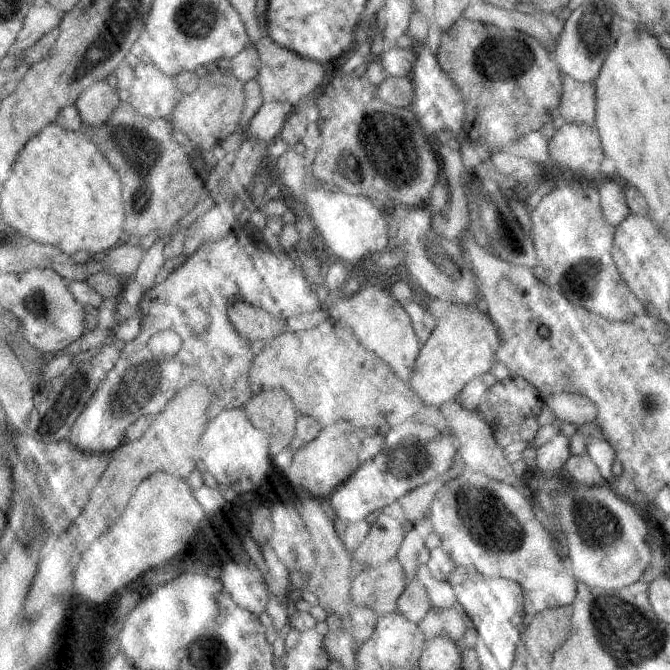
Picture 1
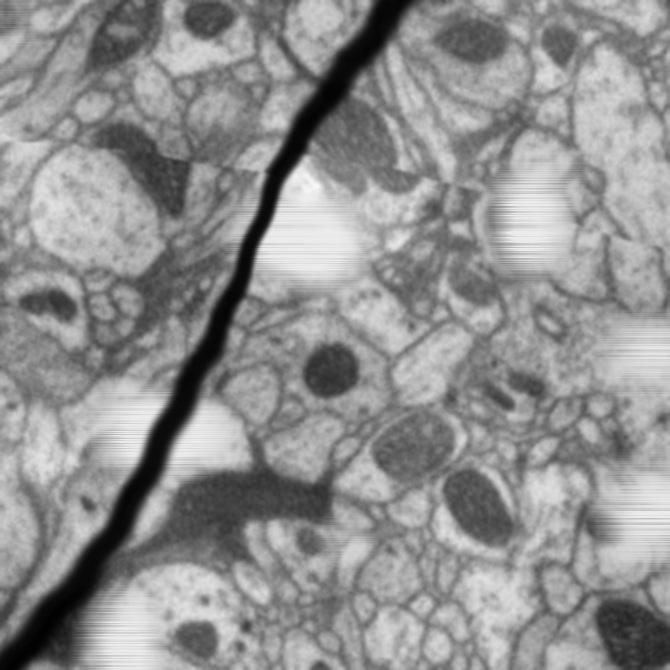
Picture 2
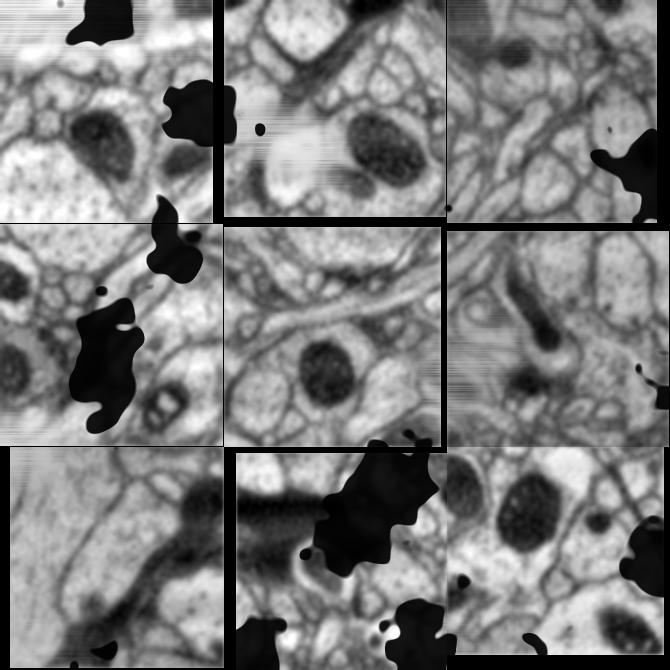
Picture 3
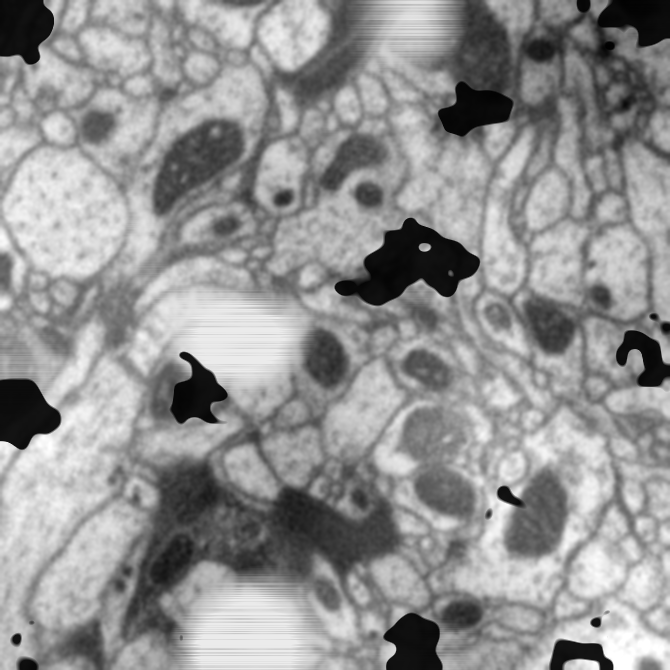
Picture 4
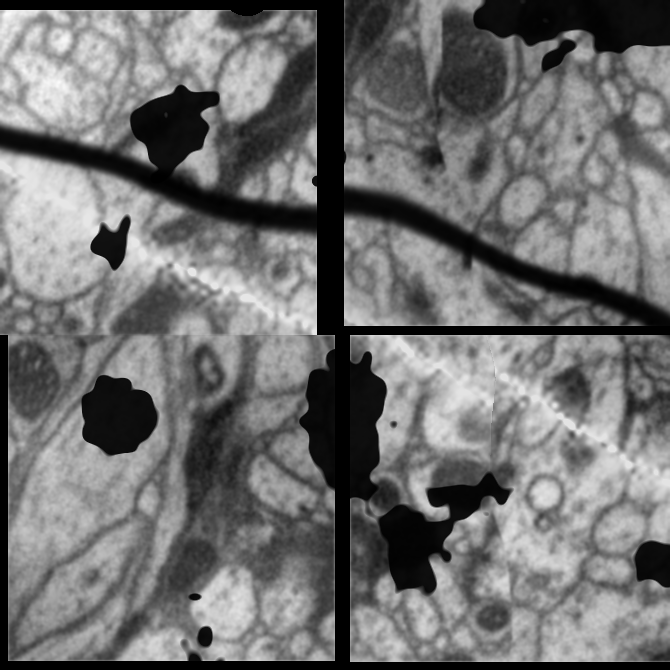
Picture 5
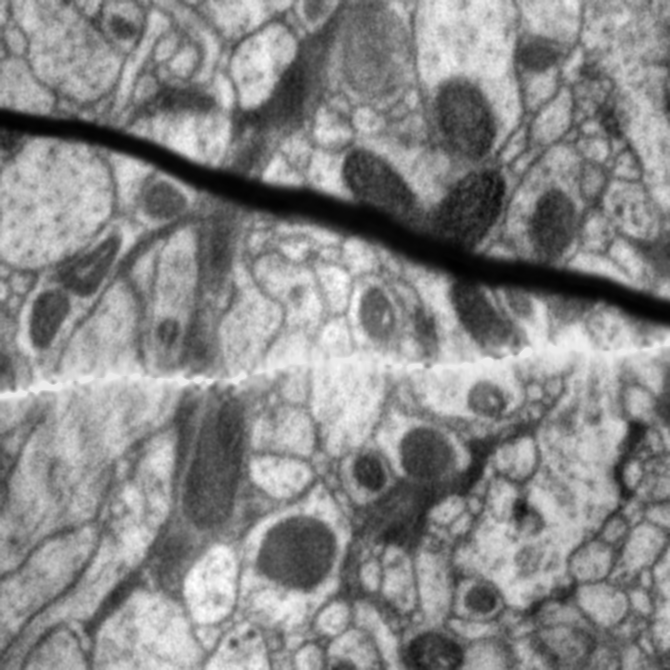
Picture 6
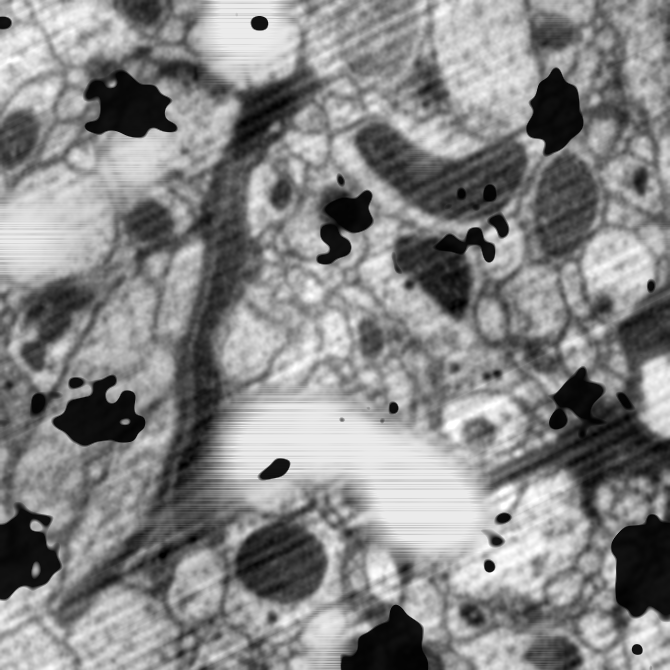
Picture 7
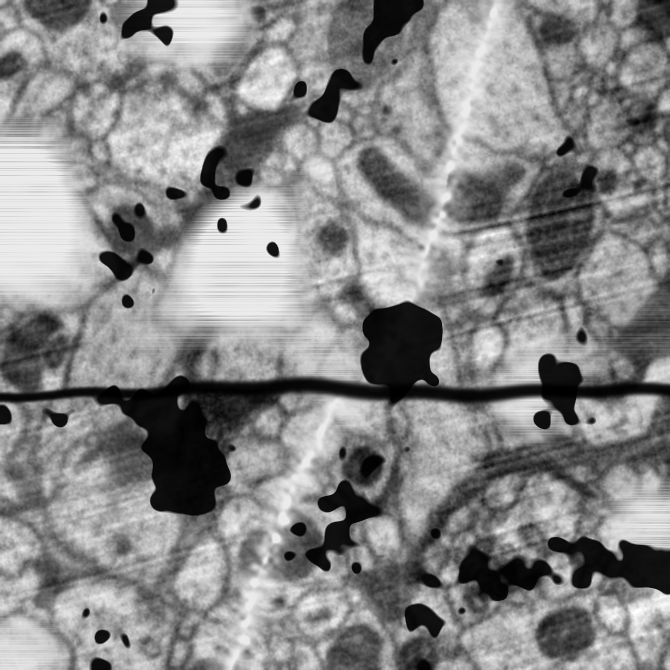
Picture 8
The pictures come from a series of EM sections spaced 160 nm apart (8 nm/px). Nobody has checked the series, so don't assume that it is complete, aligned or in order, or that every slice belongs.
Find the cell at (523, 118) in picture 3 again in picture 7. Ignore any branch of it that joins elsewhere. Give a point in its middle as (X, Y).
(491, 317)

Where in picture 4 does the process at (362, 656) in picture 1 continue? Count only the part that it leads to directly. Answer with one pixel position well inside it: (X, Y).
(373, 620)

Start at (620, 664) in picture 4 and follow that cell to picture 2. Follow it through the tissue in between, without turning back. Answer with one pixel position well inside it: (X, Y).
(616, 662)

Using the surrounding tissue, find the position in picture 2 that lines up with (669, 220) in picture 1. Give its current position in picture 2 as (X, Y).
(642, 210)

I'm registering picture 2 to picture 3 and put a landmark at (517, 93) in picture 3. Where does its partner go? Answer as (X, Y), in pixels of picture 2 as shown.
(497, 81)

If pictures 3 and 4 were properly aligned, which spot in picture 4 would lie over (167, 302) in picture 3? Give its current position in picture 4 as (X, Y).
(168, 303)

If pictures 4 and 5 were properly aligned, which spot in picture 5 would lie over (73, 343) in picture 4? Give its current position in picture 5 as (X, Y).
(99, 343)

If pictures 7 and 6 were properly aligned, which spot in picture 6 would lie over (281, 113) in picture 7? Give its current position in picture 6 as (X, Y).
(263, 142)

